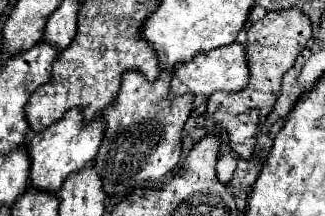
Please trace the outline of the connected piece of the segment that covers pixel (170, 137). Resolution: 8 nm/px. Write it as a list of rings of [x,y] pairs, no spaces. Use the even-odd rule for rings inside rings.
[[[161,69],[159,79],[155,83],[149,83],[147,77],[141,75],[141,71],[127,71],[123,75],[123,83],[121,83],[121,91],[117,99],[103,109],[103,119],[107,123],[105,139],[101,141],[101,147],[93,165],[103,177],[103,187],[109,195],[113,195],[115,191],[131,191],[133,185],[141,187],[147,181],[157,181],[177,167],[179,155],[181,155],[181,131],[187,117],[193,111],[195,95],[179,95],[173,99],[173,95],[169,95],[171,77],[173,77],[173,71]]]

